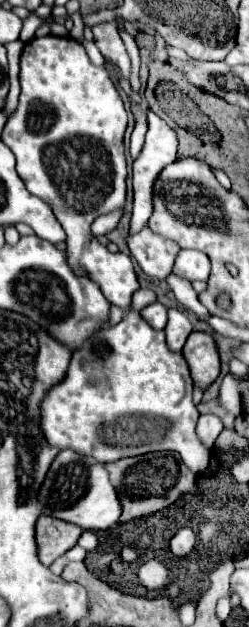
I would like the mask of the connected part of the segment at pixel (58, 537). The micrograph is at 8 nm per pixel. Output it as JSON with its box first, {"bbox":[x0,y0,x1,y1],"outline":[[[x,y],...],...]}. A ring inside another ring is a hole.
{"bbox":[36,515,82,567],"outline":[[[40,515],[36,521],[36,541],[38,541],[38,559],[42,565],[50,567],[60,555],[76,545],[82,529],[78,525]]]}

